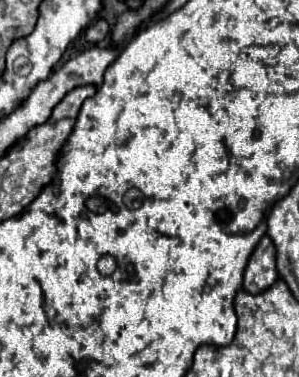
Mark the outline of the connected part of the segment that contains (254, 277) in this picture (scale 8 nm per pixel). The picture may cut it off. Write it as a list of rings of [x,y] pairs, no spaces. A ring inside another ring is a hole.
[[[265,235],[255,251],[249,257],[243,289],[249,293],[261,293],[277,281],[277,261],[275,261],[275,245],[269,235]]]

